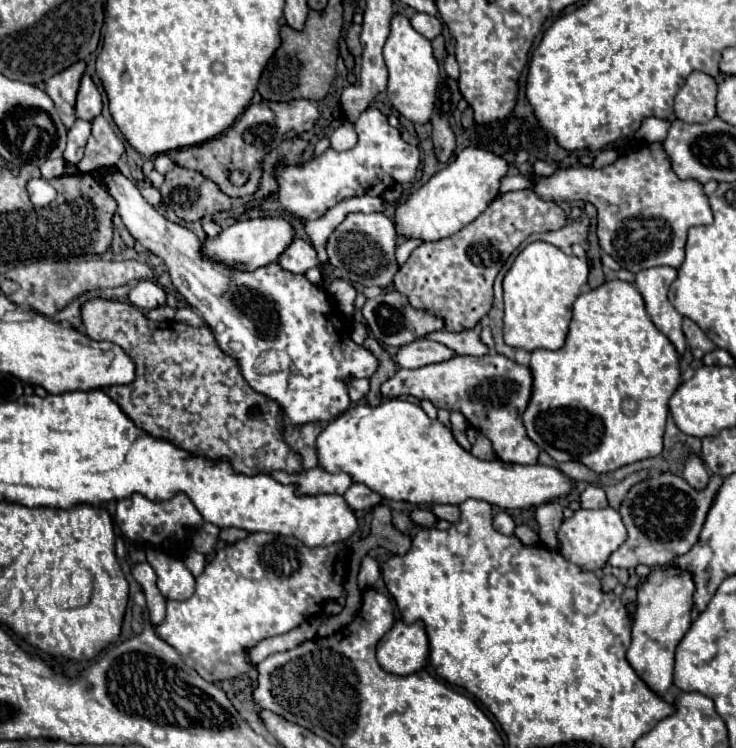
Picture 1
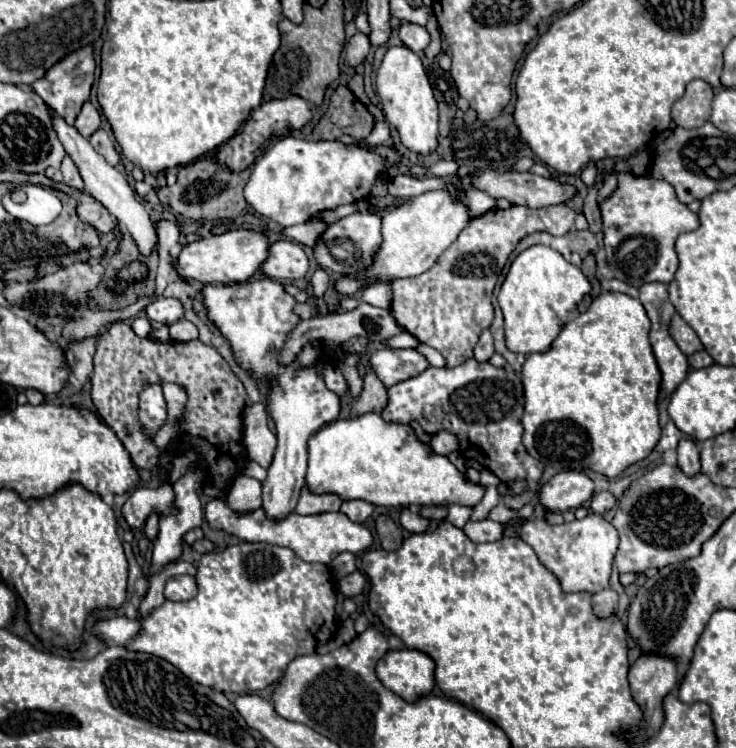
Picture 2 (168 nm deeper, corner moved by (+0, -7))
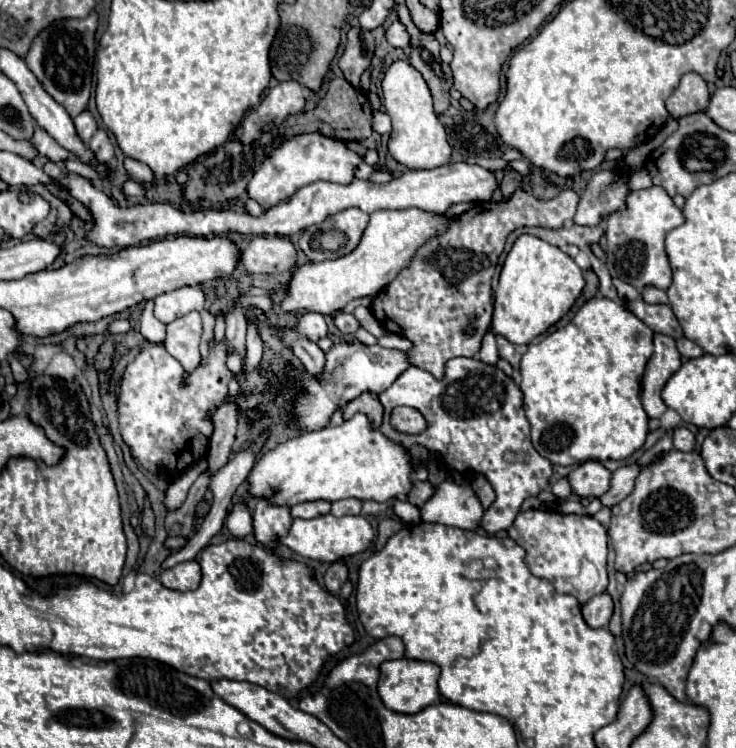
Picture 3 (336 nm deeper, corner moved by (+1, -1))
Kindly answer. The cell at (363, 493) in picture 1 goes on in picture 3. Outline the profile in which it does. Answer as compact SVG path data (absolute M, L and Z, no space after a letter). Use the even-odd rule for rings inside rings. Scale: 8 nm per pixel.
M345 498L331 504L331 514L335 516L347 516L347 514L359 514L361 512L361 500L357 498Z

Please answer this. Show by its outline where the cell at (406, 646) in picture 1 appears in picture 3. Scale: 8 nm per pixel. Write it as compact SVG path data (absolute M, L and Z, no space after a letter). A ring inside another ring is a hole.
M401 658L401 660L391 660L391 662L381 664L381 678L379 678L377 690L379 690L381 702L389 710L393 710L397 714L417 714L419 710L423 710L439 700L437 680L439 680L437 664Z

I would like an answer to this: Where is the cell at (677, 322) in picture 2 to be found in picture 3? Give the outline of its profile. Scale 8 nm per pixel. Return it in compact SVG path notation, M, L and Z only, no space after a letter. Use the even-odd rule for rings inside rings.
M643 300L625 302L625 308L633 312L637 318L641 318L653 332L667 334L671 338L681 338L683 330L669 306L663 304L647 304Z

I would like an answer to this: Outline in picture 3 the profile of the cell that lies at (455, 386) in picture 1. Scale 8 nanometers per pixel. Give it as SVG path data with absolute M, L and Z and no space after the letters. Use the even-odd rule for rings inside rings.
M453 358L445 366L443 380L437 380L427 370L409 366L377 398L383 404L381 432L387 434L387 438L399 442L403 448L421 444L439 454L449 470L481 474L489 480L495 500L481 516L481 528L485 528L485 532L497 534L509 528L523 500L549 488L553 464L533 448L529 440L529 422L523 414L523 394L513 378L505 376L497 366L483 364L477 358ZM393 406L413 406L421 410L429 428L419 436L395 432L389 424Z

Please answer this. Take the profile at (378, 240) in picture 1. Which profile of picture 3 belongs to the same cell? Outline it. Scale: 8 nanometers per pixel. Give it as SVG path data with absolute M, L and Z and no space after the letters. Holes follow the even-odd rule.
M347 208L321 224L309 226L299 238L299 248L311 262L323 262L349 254L361 240L369 214L359 208Z

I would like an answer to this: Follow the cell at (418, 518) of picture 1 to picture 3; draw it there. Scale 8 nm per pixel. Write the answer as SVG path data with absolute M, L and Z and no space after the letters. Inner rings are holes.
M395 500L393 504L393 512L407 524L417 524L421 522L421 516L419 516L419 508L409 504L409 502L401 502L401 500Z

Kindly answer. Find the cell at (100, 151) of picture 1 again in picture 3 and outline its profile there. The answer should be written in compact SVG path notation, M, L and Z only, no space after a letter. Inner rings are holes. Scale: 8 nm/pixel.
M97 130L97 132L93 134L93 138L91 138L91 142L89 142L89 148L91 148L91 152L95 154L95 158L97 158L99 162L103 162L103 164L113 158L113 144L109 142L109 136L107 136L105 130Z

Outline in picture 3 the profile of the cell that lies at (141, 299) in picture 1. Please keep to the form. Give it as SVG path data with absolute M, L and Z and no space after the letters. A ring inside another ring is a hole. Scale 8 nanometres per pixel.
M185 286L179 290L165 292L155 298L155 318L163 324L169 324L191 310L201 312L205 304L205 296L201 286Z

